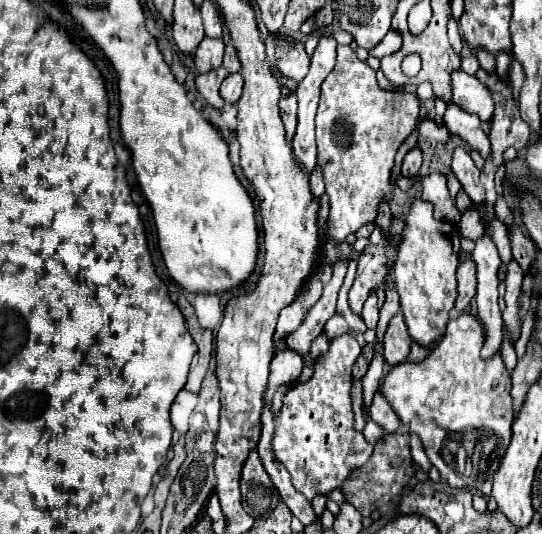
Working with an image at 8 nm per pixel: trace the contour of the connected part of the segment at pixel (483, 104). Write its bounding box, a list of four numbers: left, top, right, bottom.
[452,70,494,120]

